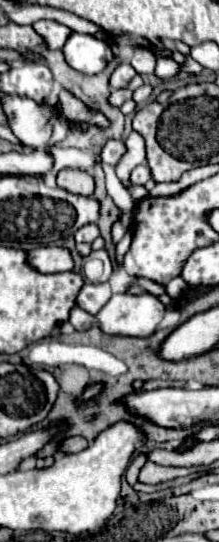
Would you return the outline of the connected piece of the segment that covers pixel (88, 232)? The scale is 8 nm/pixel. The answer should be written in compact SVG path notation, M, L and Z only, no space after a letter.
M88 223L86 227L80 227L80 229L74 233L74 237L76 237L78 243L80 243L80 241L92 243L98 235L100 235L100 231L98 231L98 225L96 225L96 223Z

